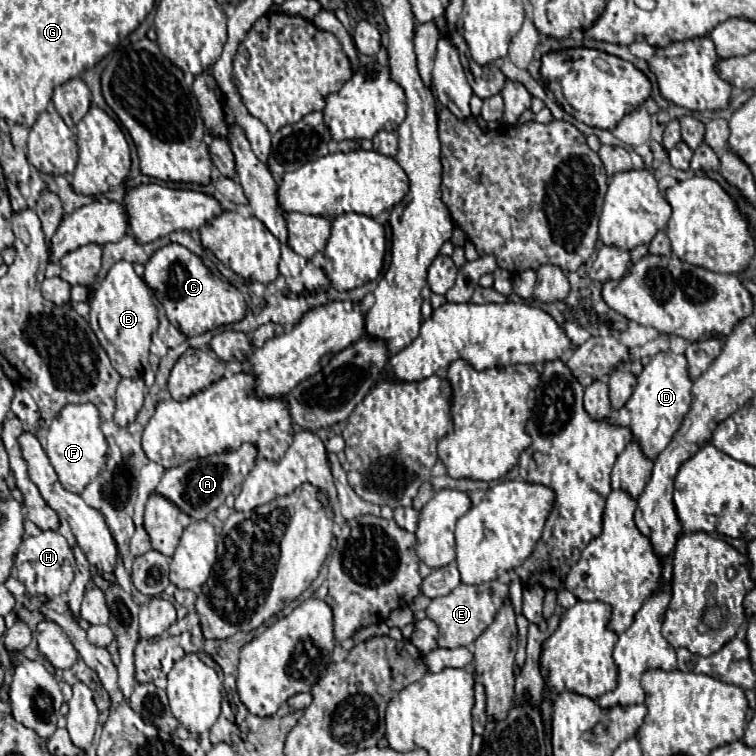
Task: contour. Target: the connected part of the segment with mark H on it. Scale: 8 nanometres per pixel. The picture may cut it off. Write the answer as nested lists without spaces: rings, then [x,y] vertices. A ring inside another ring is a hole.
[[[41,531],[37,537],[23,539],[17,555],[15,555],[15,567],[17,567],[17,579],[23,581],[27,593],[41,595],[41,597],[57,597],[67,593],[73,573],[75,573],[75,557],[73,549],[67,543],[67,539],[57,533],[58,531]]]

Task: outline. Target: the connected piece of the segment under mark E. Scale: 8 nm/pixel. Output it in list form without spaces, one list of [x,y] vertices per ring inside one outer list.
[[[487,581],[481,585],[465,585],[461,583],[445,597],[437,597],[427,607],[427,617],[439,627],[439,647],[457,649],[471,645],[495,619],[501,611],[501,605],[509,599],[509,587],[499,581]]]

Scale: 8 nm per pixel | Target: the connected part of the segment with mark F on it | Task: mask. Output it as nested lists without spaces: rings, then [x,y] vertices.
[[[93,403],[65,405],[49,425],[45,451],[53,469],[59,475],[61,485],[71,493],[81,493],[87,483],[97,477],[107,455],[107,441],[101,433],[101,417],[97,407]]]

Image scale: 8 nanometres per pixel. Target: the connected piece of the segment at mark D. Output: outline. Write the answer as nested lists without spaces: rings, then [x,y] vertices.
[[[673,351],[657,353],[639,373],[635,391],[631,399],[617,411],[613,419],[615,425],[625,425],[633,431],[633,439],[641,443],[643,453],[649,459],[655,459],[673,439],[673,433],[681,427],[681,421],[689,413],[689,405],[693,403],[691,393],[693,381],[687,371],[685,355],[675,355]]]

